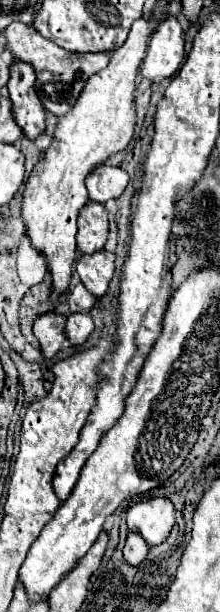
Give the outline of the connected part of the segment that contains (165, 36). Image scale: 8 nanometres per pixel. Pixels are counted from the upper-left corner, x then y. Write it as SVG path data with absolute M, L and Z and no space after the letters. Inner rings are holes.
M176 17L160 23L152 35L148 53L140 67L140 75L150 81L164 81L172 77L184 59L184 29Z

